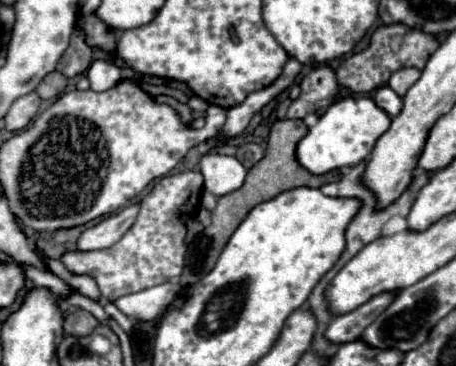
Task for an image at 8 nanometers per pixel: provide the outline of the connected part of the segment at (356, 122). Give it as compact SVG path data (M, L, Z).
M345 97L335 101L321 117L319 123L297 145L299 163L311 173L327 173L339 167L353 167L369 157L375 141L389 129L391 117L377 107L371 97Z

